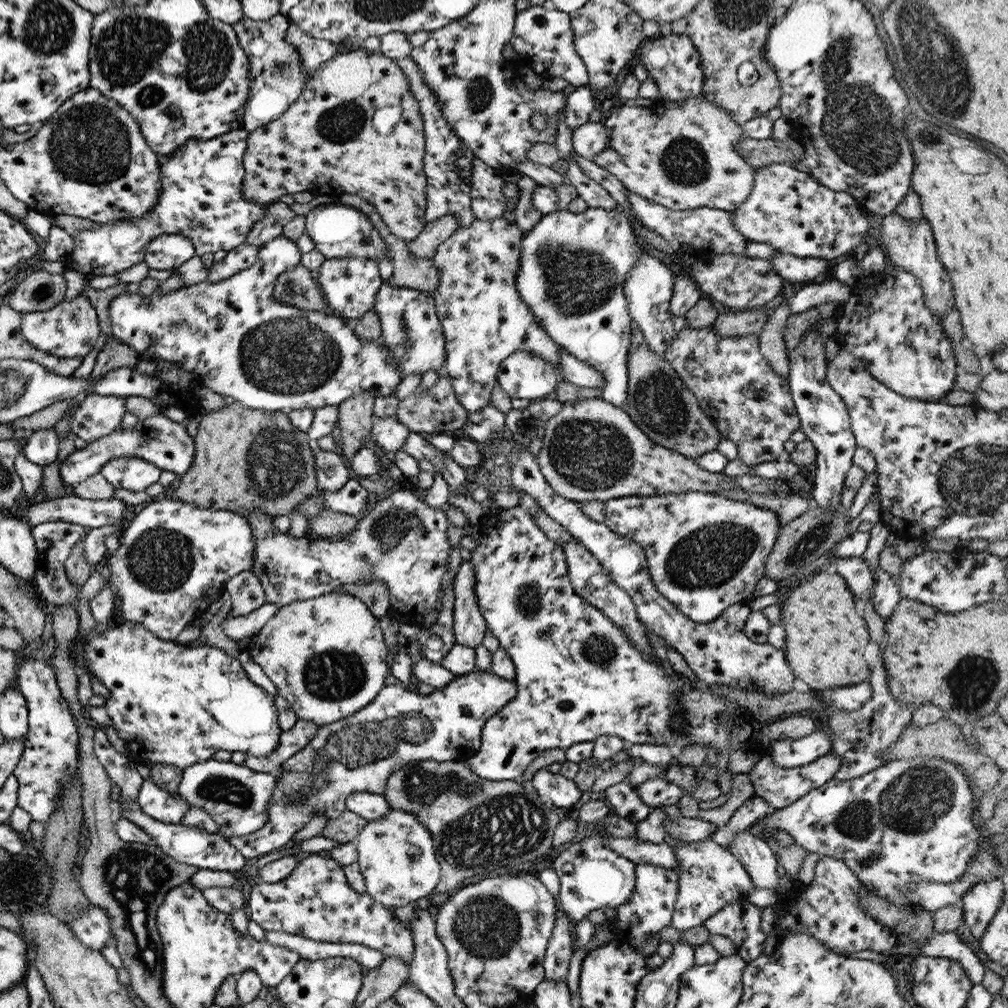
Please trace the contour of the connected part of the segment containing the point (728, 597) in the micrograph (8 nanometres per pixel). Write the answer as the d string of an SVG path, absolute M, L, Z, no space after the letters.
M703 492L615 497L603 503L602 512L603 524L609 530L640 546L649 578L657 592L696 624L708 624L732 604L752 598L753 589L764 576L765 560L781 528L776 513L769 509Z

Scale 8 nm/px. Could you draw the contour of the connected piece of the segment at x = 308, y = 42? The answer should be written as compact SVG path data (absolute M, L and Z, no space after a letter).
M291 23L288 28L286 41L298 49L302 68L308 75L339 51L329 40L312 38L304 34L294 23Z

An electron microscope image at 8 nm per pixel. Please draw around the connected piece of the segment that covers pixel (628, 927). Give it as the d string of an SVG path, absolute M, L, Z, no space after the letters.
M637 863L634 866L634 889L629 900L615 908L612 921L613 940L628 942L635 951L645 953L647 958L655 953L655 947L661 942L656 932L671 925L671 913L677 897L677 874L653 863Z

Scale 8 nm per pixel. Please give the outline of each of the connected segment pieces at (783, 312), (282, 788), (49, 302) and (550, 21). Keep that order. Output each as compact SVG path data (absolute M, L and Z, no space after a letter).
M783 301L777 306L773 314L769 317L769 322L761 329L758 336L758 348L761 356L767 360L771 370L777 373L777 376L787 380L789 374L789 361L787 360L787 345L783 340L783 324L788 317L787 301Z
M469 671L455 680L449 680L443 688L437 688L428 694L419 694L402 685L389 684L377 692L373 700L359 711L337 722L316 727L316 734L293 756L281 764L281 772L275 774L275 786L269 796L265 812L265 824L253 834L226 838L246 860L261 857L273 850L277 851L296 832L312 820L313 813L325 815L325 820L333 819L345 810L345 797L351 792L365 791L383 796L387 777L401 766L416 760L433 759L436 762L455 761L465 763L479 748L481 729L485 721L495 714L517 691L514 680L505 680L489 672Z
M31 269L9 292L7 305L19 313L45 311L64 299L65 290L62 274Z
M532 6L516 12L511 39L508 43L520 62L524 62L543 79L558 77L568 84L584 86L588 80L583 61L575 53L572 28L565 12L545 10L540 6Z

